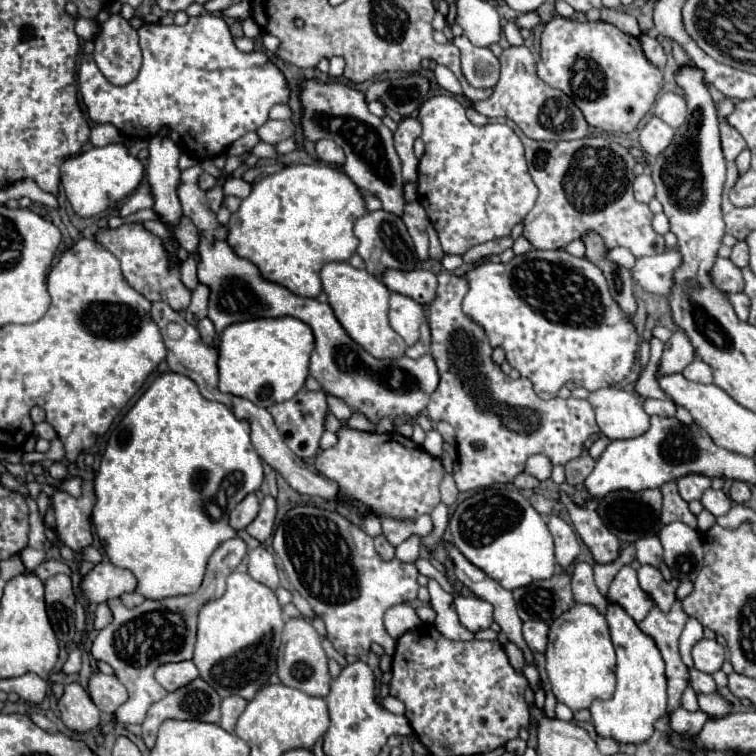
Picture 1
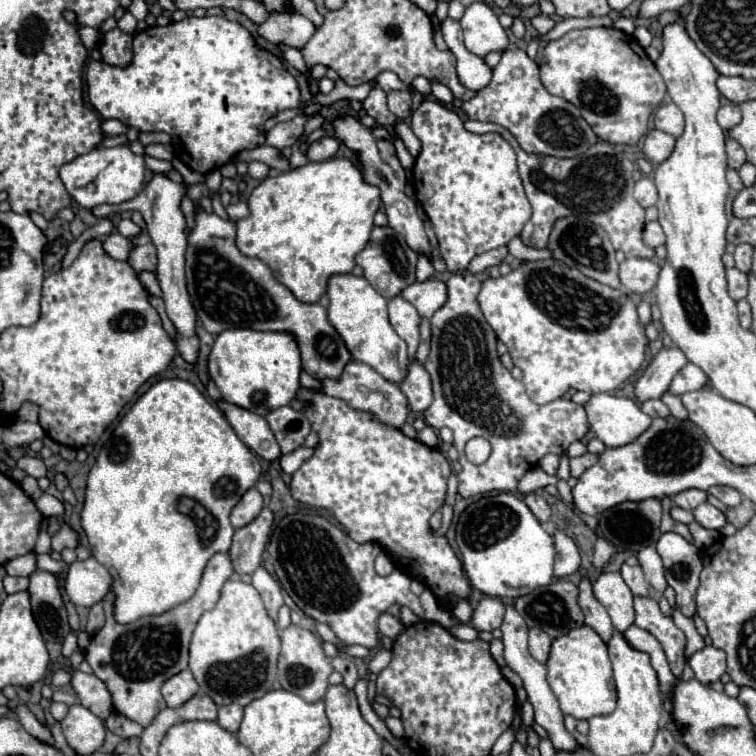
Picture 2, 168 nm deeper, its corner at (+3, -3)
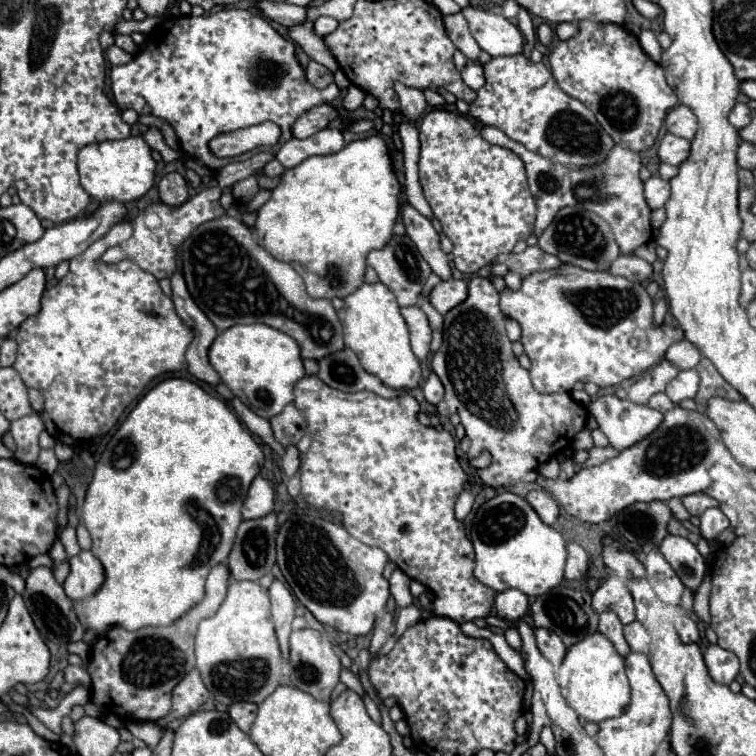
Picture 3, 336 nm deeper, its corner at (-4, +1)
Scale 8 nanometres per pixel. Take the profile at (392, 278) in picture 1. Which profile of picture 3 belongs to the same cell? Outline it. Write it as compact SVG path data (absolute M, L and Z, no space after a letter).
M447 279L441 281L439 285L435 285L429 293L429 303L441 313L445 315L449 309L453 309L455 305L463 303L467 297L467 285L465 281L459 279Z

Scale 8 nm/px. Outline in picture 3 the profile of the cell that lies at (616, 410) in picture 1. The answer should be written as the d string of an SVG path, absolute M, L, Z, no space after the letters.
M601 395L589 403L589 413L597 419L599 429L607 435L615 449L627 449L653 433L663 415L647 405L619 399L617 395Z

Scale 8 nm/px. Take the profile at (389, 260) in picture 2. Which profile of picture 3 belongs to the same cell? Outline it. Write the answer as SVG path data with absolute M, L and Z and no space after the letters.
M393 235L391 241L383 249L375 249L367 255L367 263L377 271L379 281L391 289L391 293L397 297L397 303L401 307L415 305L419 301L423 283L427 281L427 277L431 273L427 261L421 257L415 243L407 235Z

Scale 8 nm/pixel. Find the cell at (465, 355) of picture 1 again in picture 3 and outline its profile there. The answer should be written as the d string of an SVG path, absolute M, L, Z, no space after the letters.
M471 277L467 281L467 299L445 313L443 345L433 355L431 367L445 387L445 397L437 405L439 415L459 415L465 435L471 441L467 457L477 457L483 449L491 453L491 465L477 469L479 479L487 487L513 487L529 471L553 459L559 451L567 449L573 437L585 427L587 411L569 393L541 395L535 391L529 371L525 371L511 351L511 341L505 333L505 315L499 309L499 293L487 277Z

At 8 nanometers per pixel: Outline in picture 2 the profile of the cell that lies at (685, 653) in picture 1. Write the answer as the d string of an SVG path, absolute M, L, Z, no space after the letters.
M664 533L658 543L656 551L662 557L666 569L666 581L676 591L676 603L686 617L696 613L696 589L698 577L702 571L700 551L694 543L688 543L678 533Z

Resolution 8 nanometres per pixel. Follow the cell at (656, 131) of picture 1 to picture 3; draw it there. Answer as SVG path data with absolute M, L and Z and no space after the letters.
M665 133L661 143L659 143L659 159L663 163L669 163L669 165L679 165L687 155L689 155L689 147L691 143L683 137L675 137L671 133Z

